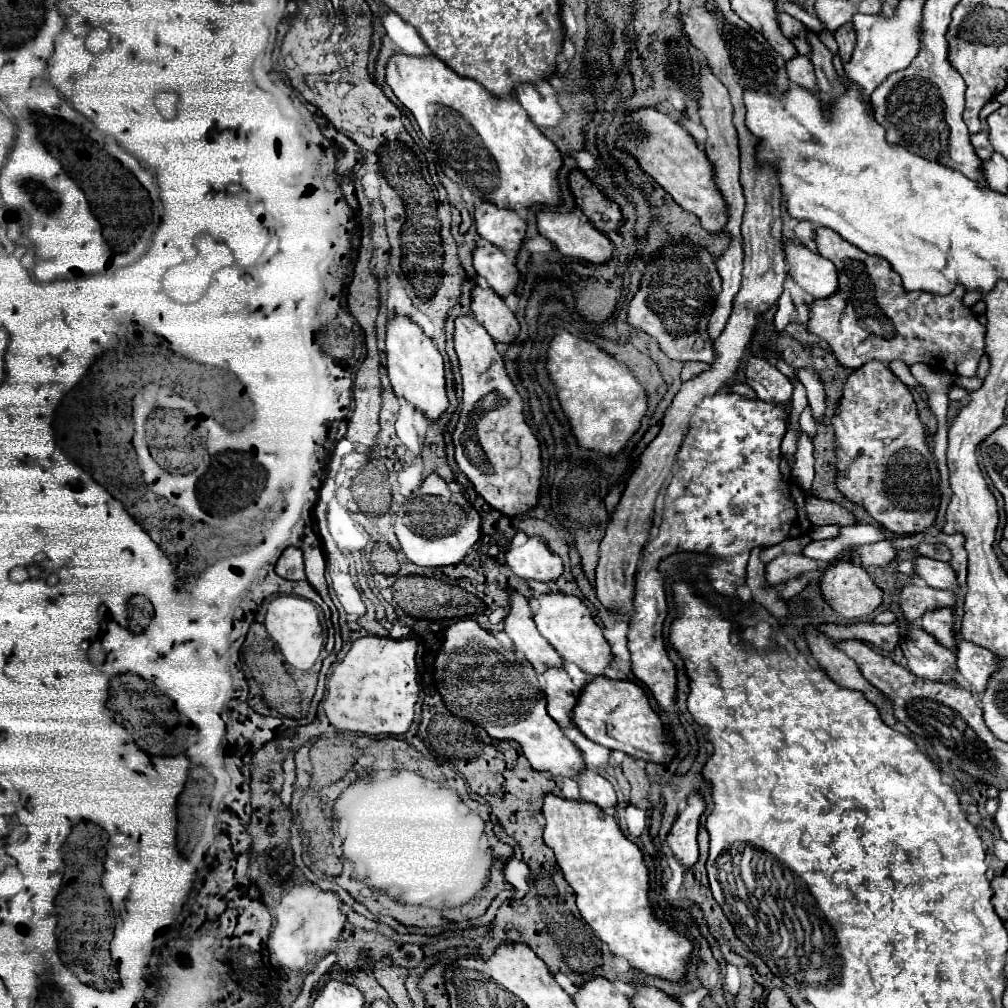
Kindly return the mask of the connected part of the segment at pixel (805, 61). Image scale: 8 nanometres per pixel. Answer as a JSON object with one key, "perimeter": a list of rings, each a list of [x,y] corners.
{"perimeter":[[[797,56],[793,58],[793,62],[787,62],[787,70],[789,70],[789,78],[791,82],[803,86],[809,92],[817,92],[817,80],[815,80],[815,72],[813,72],[813,64],[807,56]]]}

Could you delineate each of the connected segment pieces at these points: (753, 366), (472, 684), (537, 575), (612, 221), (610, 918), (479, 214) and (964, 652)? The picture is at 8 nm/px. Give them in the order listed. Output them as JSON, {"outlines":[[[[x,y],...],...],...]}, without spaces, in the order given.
{"outlines":[[[[751,354],[749,364],[743,368],[747,374],[747,384],[755,390],[761,400],[767,402],[791,402],[793,386],[787,376],[783,376],[777,368],[767,362],[759,362],[757,356]]],[[[459,620],[447,626],[435,668],[435,684],[447,708],[455,716],[479,724],[497,740],[517,740],[533,770],[543,770],[563,780],[575,780],[585,770],[581,752],[557,730],[557,722],[545,710],[539,676],[533,674],[527,662],[519,660],[517,652],[507,652],[475,620]]],[[[533,536],[523,546],[511,546],[507,552],[509,568],[527,582],[557,582],[563,574],[563,562],[547,544]]],[[[573,170],[569,178],[571,190],[583,214],[591,218],[591,222],[603,232],[617,232],[623,226],[623,212],[619,204],[611,202],[603,190],[585,176],[581,170]]],[[[547,794],[543,800],[543,816],[547,820],[547,828],[543,834],[545,844],[553,848],[565,880],[577,892],[579,914],[591,926],[595,936],[609,946],[611,954],[621,956],[629,964],[629,968],[657,976],[665,982],[683,982],[691,964],[693,942],[685,934],[679,934],[669,920],[661,920],[655,916],[655,908],[649,900],[649,868],[645,866],[639,846],[621,832],[613,816],[587,802],[573,802],[557,798],[555,794]]],[[[483,202],[483,206],[479,206],[473,216],[475,216],[475,228],[481,238],[507,252],[517,254],[521,250],[527,238],[525,236],[527,224],[517,212],[505,208],[501,210],[495,204]]],[[[959,642],[957,648],[957,666],[969,686],[979,694],[985,692],[991,676],[1001,668],[997,666],[997,658],[989,654],[989,650],[981,650],[981,646],[971,646],[969,642]]]]}

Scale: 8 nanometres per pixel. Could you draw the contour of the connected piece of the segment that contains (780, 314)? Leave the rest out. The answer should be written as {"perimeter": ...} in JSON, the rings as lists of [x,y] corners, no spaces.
{"perimeter":[[[784,290],[777,300],[777,312],[775,313],[774,326],[778,332],[782,331],[795,319],[796,310],[790,292]]]}

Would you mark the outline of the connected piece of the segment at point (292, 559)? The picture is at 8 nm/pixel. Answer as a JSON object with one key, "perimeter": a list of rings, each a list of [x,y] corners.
{"perimeter":[[[295,546],[285,548],[285,552],[281,554],[275,572],[285,578],[285,580],[307,580],[305,576],[305,564],[303,564],[303,552]]]}

